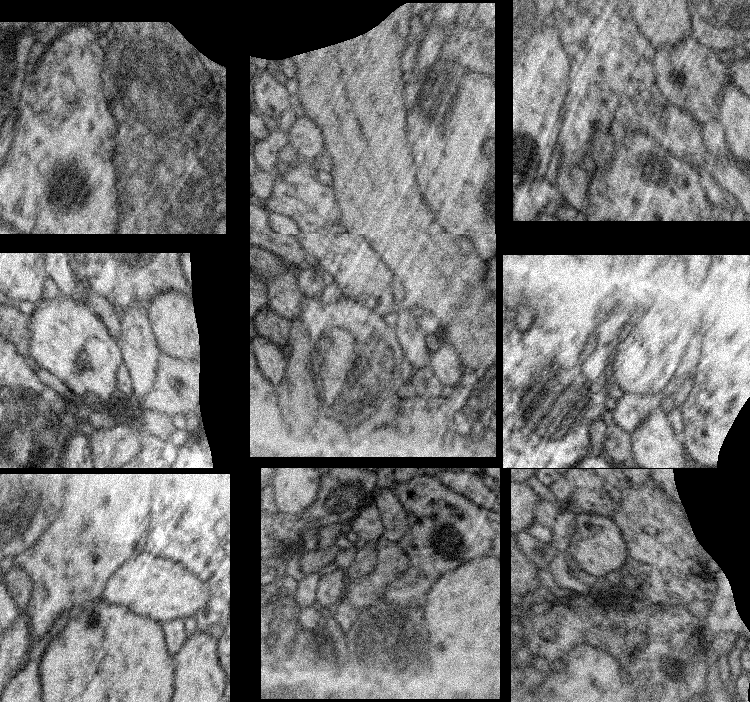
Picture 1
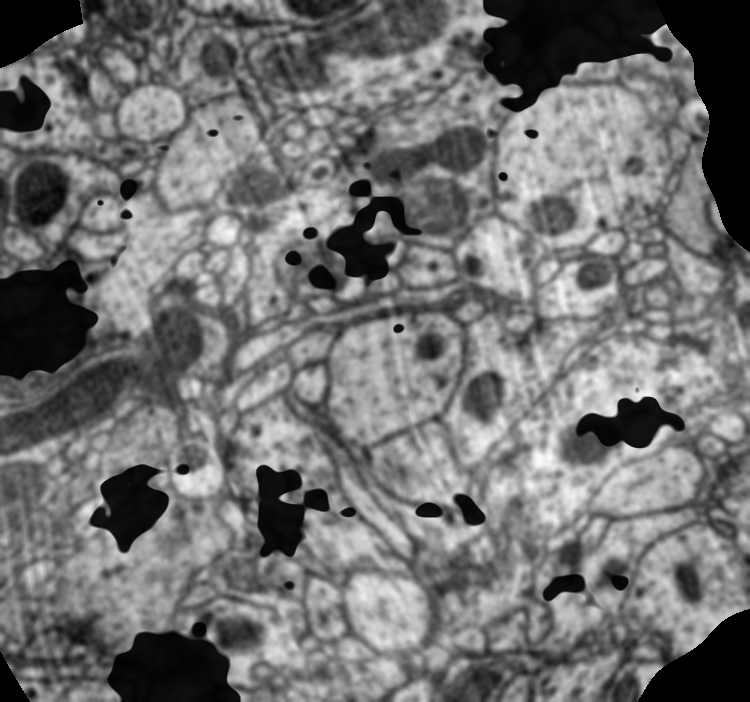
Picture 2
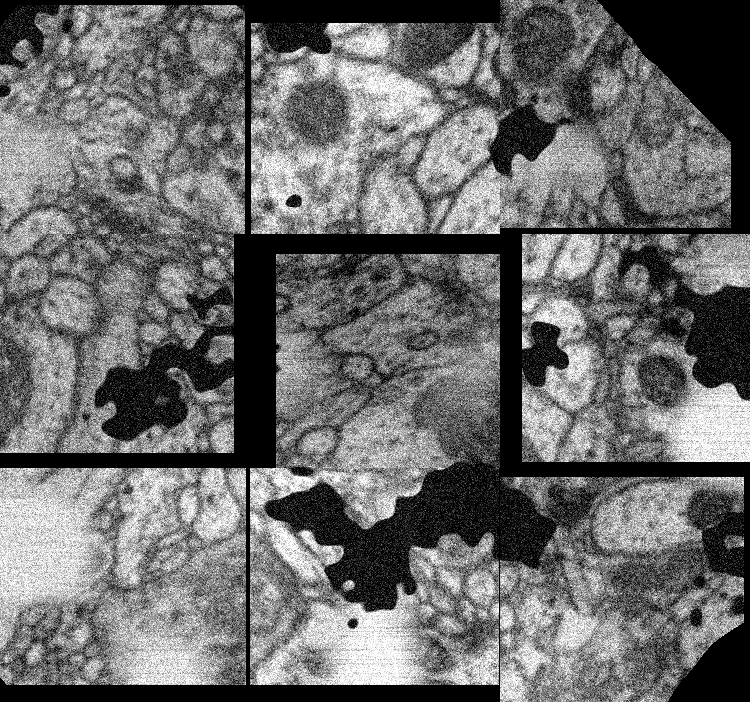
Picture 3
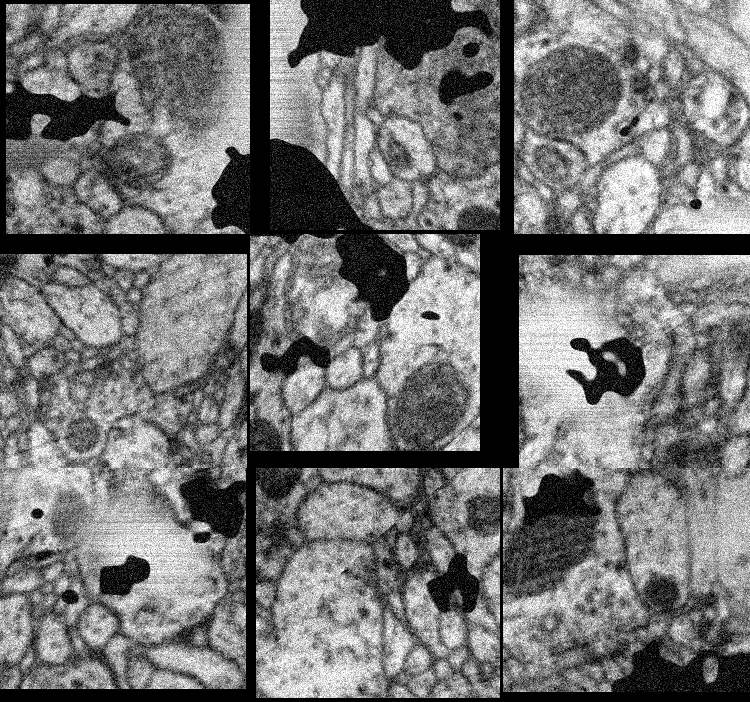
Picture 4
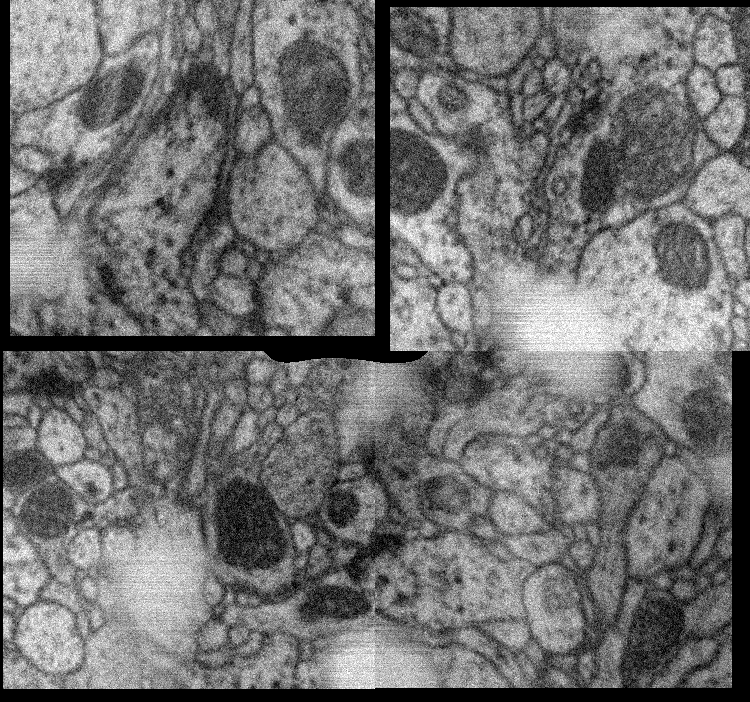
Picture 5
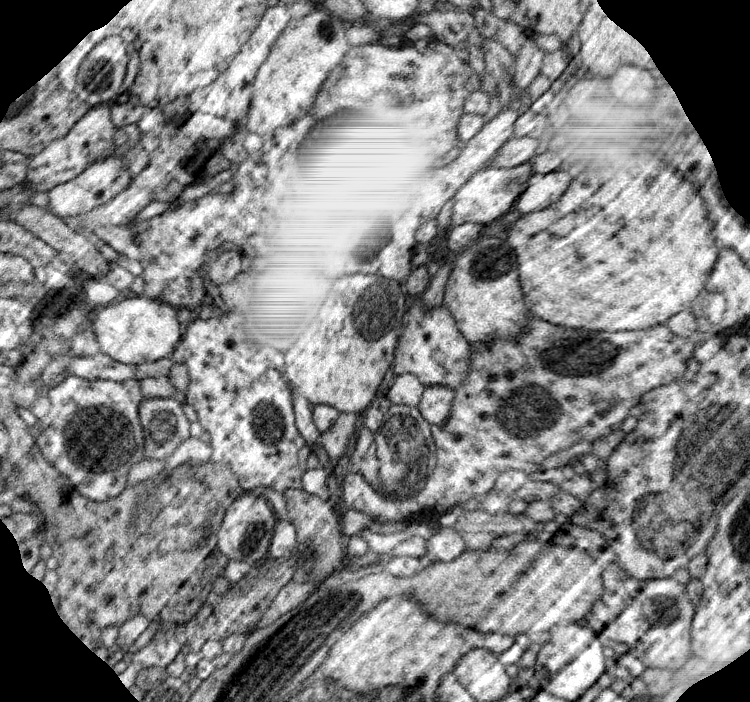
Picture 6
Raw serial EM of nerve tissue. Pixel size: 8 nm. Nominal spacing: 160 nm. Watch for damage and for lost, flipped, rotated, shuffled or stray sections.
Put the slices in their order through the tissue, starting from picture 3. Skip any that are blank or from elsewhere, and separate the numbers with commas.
3, 1, 4, 6, 2, 5

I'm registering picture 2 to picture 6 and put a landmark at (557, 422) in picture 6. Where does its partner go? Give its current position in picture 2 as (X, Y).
(391, 156)

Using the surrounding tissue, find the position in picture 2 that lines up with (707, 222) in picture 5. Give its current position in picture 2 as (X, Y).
(527, 240)

